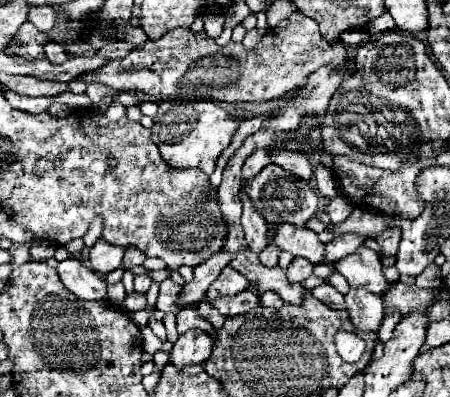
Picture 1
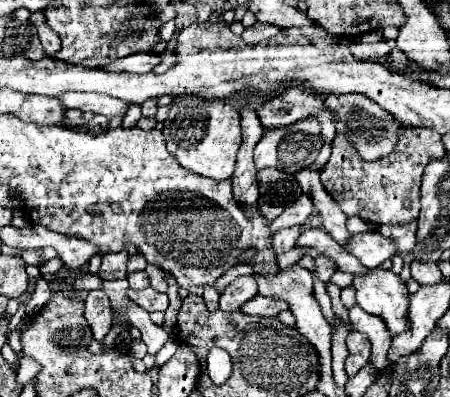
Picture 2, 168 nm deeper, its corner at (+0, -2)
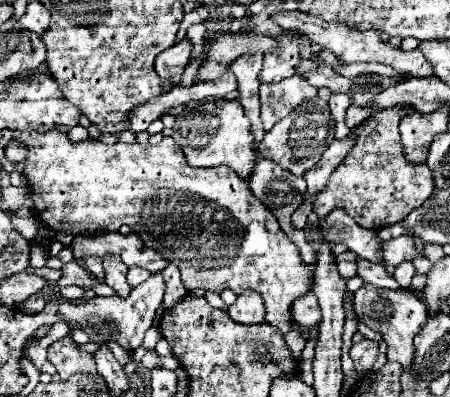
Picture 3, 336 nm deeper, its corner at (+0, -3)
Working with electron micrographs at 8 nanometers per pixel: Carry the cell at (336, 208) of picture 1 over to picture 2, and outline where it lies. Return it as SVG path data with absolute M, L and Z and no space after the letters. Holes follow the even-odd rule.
M348 218L348 230L352 230L352 234L360 234L360 232L376 232L378 224L370 224L362 218Z

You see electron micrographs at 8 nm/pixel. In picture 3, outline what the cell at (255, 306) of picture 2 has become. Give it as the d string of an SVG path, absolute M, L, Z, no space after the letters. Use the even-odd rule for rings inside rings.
M308 293L304 297L298 297L292 303L290 309L290 317L294 323L302 325L302 327L312 327L316 323L320 323L320 307L318 307L318 299L314 293Z

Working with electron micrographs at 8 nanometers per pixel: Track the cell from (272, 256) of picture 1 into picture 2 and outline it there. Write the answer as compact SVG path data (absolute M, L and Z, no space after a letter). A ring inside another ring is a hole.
M292 226L292 228L284 228L280 232L274 234L274 240L272 240L272 248L276 254L282 254L282 252L288 252L290 248L296 246L296 236L300 236L300 230L302 226Z

